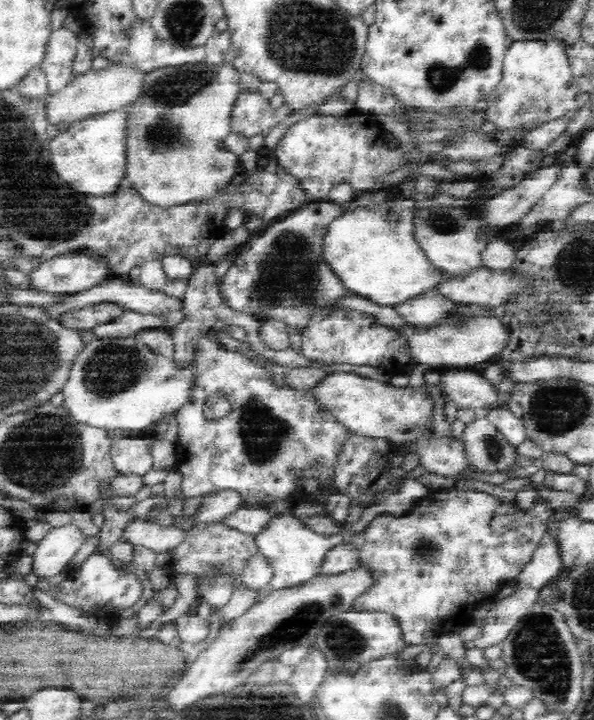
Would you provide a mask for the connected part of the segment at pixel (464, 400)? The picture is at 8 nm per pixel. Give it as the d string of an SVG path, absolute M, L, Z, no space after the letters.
M462 368L443 369L442 382L446 394L458 406L469 409L476 416L486 414L499 408L498 390L496 384L478 374L448 374L450 370L458 372Z

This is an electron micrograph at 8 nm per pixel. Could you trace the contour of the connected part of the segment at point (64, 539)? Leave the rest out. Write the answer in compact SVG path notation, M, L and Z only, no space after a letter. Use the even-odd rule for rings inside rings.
M66 523L50 529L39 541L32 556L33 570L45 577L60 573L70 559L86 544L88 533L80 525Z

